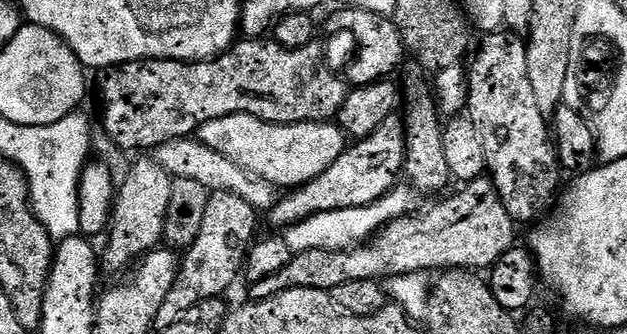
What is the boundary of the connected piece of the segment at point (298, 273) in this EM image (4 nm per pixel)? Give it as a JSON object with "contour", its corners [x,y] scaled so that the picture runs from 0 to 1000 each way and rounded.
{"contour":[[[780,524],[766,530],[742,554],[726,587],[713,584],[700,596],[700,611],[692,611],[687,623],[679,623],[675,635],[668,629],[656,632],[646,647],[635,647],[622,659],[614,677],[604,683],[581,737],[566,737],[550,749],[485,749],[470,754],[469,769],[459,784],[459,796],[440,808],[429,832],[421,832],[415,844],[399,850],[397,895],[426,898],[448,874],[459,868],[510,868],[526,874],[536,856],[544,856],[547,844],[574,844],[576,838],[614,841],[625,826],[648,826],[651,817],[671,814],[684,817],[684,802],[697,808],[780,808],[793,778],[810,749],[821,740],[820,686],[823,668],[804,629],[804,605],[797,605],[797,581],[788,566],[788,551]]]}

